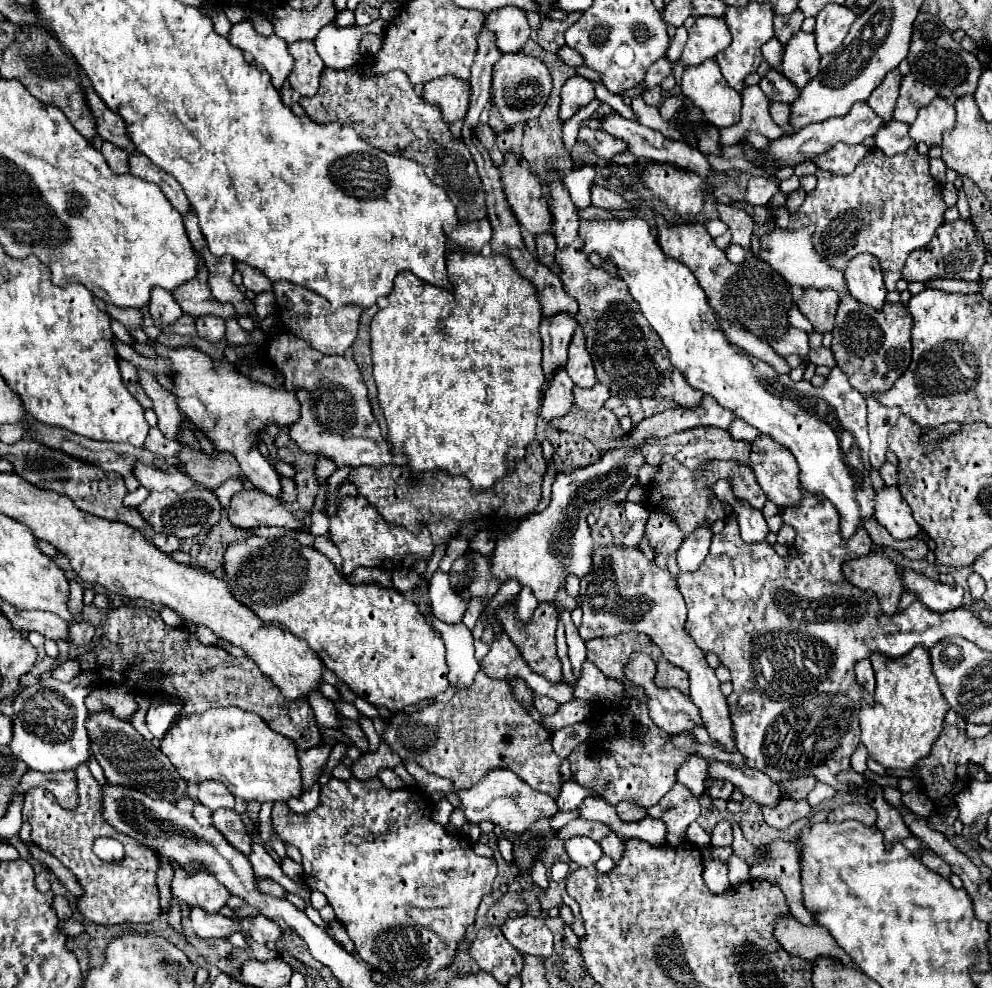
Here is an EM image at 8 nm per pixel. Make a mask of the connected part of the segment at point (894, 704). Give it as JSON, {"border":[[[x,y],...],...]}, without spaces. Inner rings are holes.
{"border":[[[914,648],[896,660],[888,660],[888,656],[878,656],[874,652],[870,662],[876,674],[876,690],[872,704],[864,704],[860,710],[862,744],[884,768],[910,770],[920,758],[928,756],[932,744],[942,732],[950,704],[938,686],[932,672],[930,652],[926,648]]]}

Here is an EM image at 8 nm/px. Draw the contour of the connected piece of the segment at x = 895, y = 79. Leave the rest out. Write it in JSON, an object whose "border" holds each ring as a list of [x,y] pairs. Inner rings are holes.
{"border":[[[900,70],[890,72],[888,78],[884,78],[884,82],[882,82],[882,84],[872,92],[872,96],[868,98],[868,106],[870,106],[884,122],[890,122],[890,120],[892,120],[892,112],[894,112],[896,100],[898,100],[900,80],[902,80]]]}

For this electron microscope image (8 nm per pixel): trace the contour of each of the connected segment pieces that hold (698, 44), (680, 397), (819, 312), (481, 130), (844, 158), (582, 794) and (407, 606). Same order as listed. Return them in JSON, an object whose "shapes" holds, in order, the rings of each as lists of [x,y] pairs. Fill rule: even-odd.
{"shapes":[[[[698,16],[694,26],[688,30],[688,42],[680,60],[686,66],[696,66],[708,58],[714,58],[718,52],[728,48],[728,44],[730,32],[724,18]]],[[[552,172],[552,176],[546,176],[546,186],[552,198],[552,216],[554,216],[554,224],[552,224],[552,232],[556,236],[556,264],[562,268],[560,272],[560,280],[564,284],[564,290],[576,298],[580,310],[576,314],[576,320],[580,324],[580,328],[586,334],[586,348],[592,356],[594,368],[596,368],[596,378],[598,382],[606,384],[610,388],[610,392],[614,396],[636,396],[636,398],[672,398],[676,404],[686,406],[686,408],[696,408],[700,404],[700,398],[704,396],[702,392],[696,392],[696,388],[692,388],[684,376],[672,368],[670,360],[668,360],[668,350],[664,348],[660,336],[646,324],[646,318],[640,312],[640,306],[632,300],[628,286],[624,284],[624,280],[616,274],[608,274],[602,266],[594,266],[588,262],[588,256],[584,256],[584,240],[580,240],[578,236],[578,208],[574,206],[574,202],[570,200],[570,194],[566,190],[566,186],[562,184],[564,176],[560,176],[558,172]]],[[[804,288],[804,294],[798,300],[798,308],[812,322],[814,330],[824,334],[834,328],[838,300],[840,300],[838,292],[832,288],[824,288],[824,290]]],[[[478,124],[476,128],[476,138],[480,140],[480,144],[490,150],[494,144],[496,144],[496,132],[488,126],[488,124]]],[[[836,144],[828,150],[828,154],[814,156],[812,162],[822,170],[830,170],[836,174],[850,174],[866,154],[868,154],[868,148],[864,144],[858,144],[858,146]]],[[[568,780],[568,782],[564,782],[556,804],[560,810],[576,810],[576,806],[590,794],[592,794],[592,790],[584,790],[574,780]]],[[[250,536],[248,540],[232,542],[226,548],[222,578],[240,604],[248,606],[260,620],[280,624],[294,636],[306,640],[310,648],[318,652],[328,670],[374,706],[404,710],[406,706],[418,704],[420,700],[432,698],[448,688],[444,643],[434,634],[416,602],[408,600],[398,590],[380,584],[348,584],[336,574],[334,564],[314,548],[302,546],[288,536]]]]}

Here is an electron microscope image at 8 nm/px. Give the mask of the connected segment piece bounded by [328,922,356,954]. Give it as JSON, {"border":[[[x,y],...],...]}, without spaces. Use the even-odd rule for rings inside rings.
{"border":[[[330,922],[330,936],[334,938],[334,940],[338,940],[344,948],[346,948],[346,952],[350,952],[350,954],[356,954],[354,952],[354,944],[352,944],[352,940],[348,938],[348,934],[346,934],[346,930],[344,930],[344,926],[340,924],[340,922]]]}

